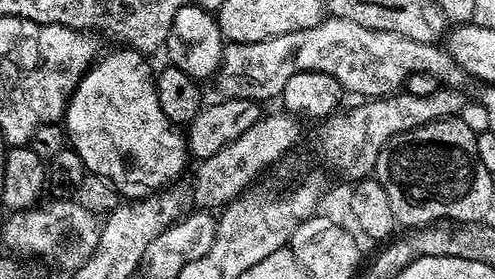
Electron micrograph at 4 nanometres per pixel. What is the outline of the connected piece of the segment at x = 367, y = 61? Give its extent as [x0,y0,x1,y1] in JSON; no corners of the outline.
[215,17,467,101]

